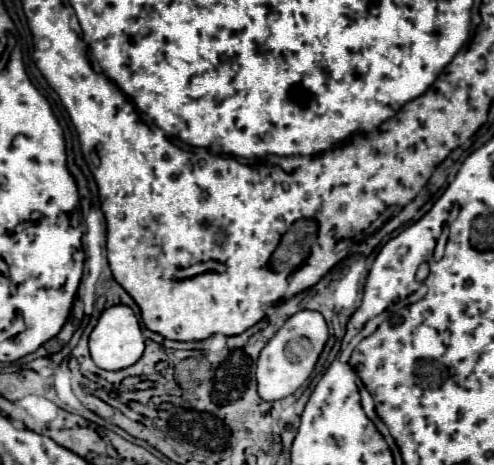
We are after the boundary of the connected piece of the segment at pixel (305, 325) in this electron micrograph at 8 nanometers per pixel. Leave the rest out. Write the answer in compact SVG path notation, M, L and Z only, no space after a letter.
M302 310L290 316L290 320L286 320L286 324L276 332L276 336L260 352L258 368L256 368L260 398L266 402L272 402L272 400L280 400L294 394L312 374L314 364L326 340L328 340L328 326L320 312Z

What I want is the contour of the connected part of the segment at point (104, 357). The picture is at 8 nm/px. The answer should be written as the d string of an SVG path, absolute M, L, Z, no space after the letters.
M118 304L104 310L96 328L90 334L90 354L96 366L100 366L102 370L122 370L136 364L142 352L144 352L144 336L132 308Z

